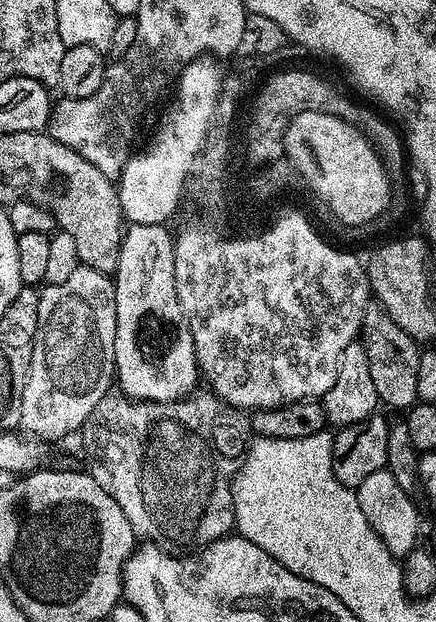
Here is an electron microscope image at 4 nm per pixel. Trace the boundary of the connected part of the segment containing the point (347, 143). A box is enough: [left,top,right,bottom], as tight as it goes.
[284,112,391,228]

